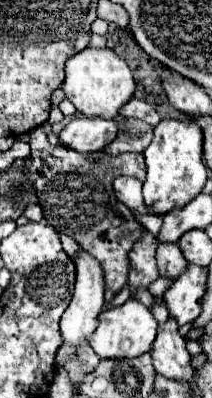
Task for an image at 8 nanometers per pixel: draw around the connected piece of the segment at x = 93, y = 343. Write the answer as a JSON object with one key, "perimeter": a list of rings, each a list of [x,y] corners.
{"perimeter":[[[130,299],[122,307],[114,307],[110,311],[100,313],[98,327],[88,337],[88,343],[100,359],[124,359],[124,357],[130,359],[130,357],[136,357],[136,355],[150,351],[154,337],[156,337],[156,329],[158,329],[158,321],[150,313],[150,309],[144,307],[136,299]]]}

